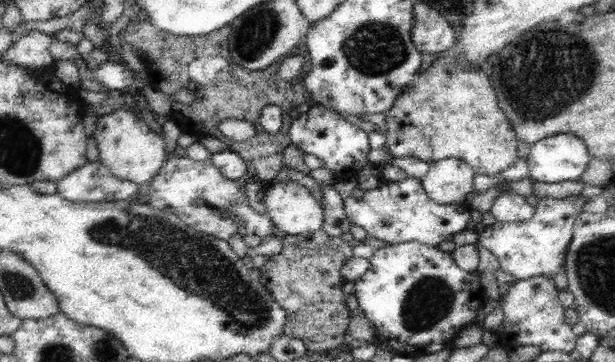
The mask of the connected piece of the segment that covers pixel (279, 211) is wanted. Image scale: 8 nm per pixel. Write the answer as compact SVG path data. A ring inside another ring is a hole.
M288 178L286 183L265 184L261 201L272 221L282 233L300 235L322 230L324 209L310 191Z

